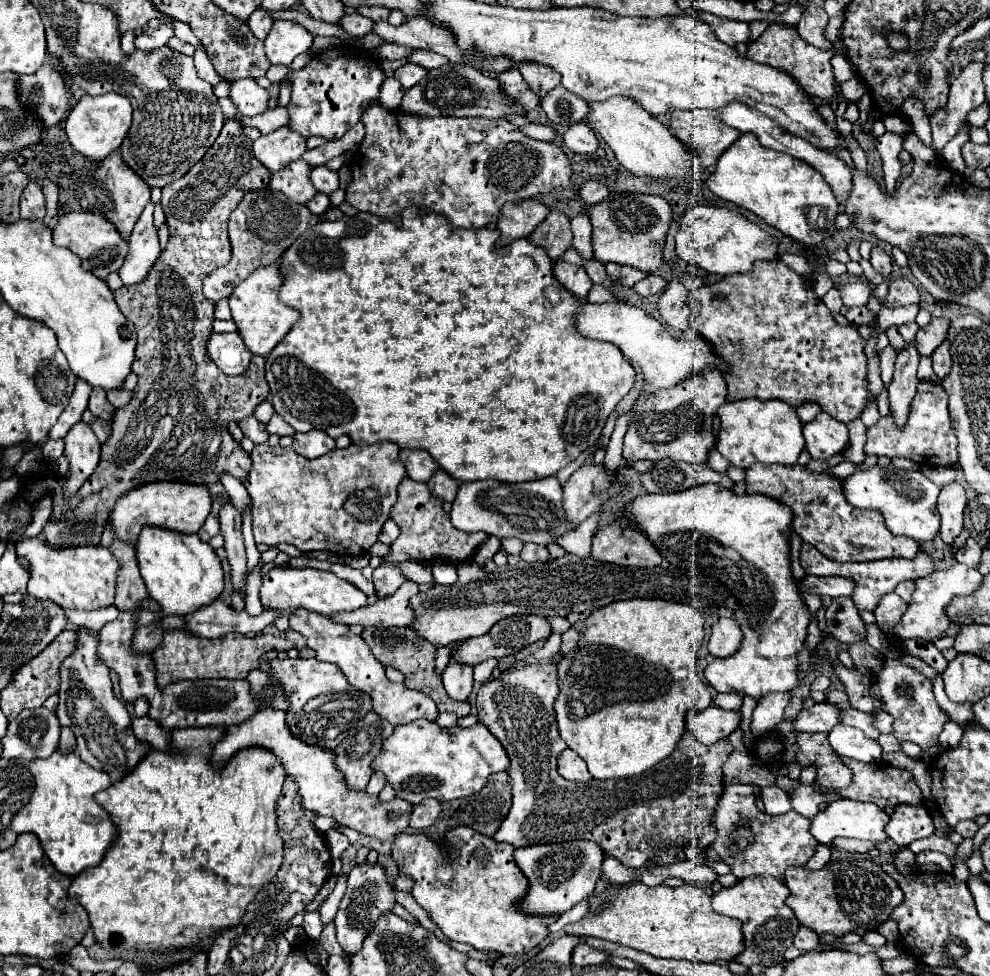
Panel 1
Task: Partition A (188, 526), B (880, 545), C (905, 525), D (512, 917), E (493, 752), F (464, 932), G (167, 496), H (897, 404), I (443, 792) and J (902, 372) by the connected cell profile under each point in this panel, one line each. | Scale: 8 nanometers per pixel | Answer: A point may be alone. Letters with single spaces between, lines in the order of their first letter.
A G
B
C
D F
E I
H J

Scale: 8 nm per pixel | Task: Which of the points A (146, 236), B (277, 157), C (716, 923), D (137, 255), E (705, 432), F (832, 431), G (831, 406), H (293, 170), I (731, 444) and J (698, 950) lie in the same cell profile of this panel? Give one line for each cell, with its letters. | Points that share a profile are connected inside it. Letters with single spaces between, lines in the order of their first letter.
A D
B
C J
E
F
G
H
I

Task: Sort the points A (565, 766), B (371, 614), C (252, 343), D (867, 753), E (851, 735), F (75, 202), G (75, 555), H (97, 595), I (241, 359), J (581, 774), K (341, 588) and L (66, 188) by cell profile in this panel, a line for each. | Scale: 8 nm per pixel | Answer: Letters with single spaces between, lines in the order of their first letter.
A J
B
C
D E
F L
G H
I
K

